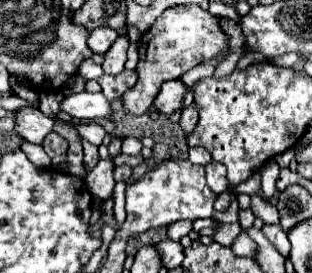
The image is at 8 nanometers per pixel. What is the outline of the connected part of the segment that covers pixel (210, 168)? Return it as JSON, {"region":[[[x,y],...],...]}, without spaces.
{"region":[[[211,162],[205,166],[207,170],[207,184],[213,188],[215,194],[221,194],[227,190],[229,182],[227,182],[227,168],[219,162]]]}

